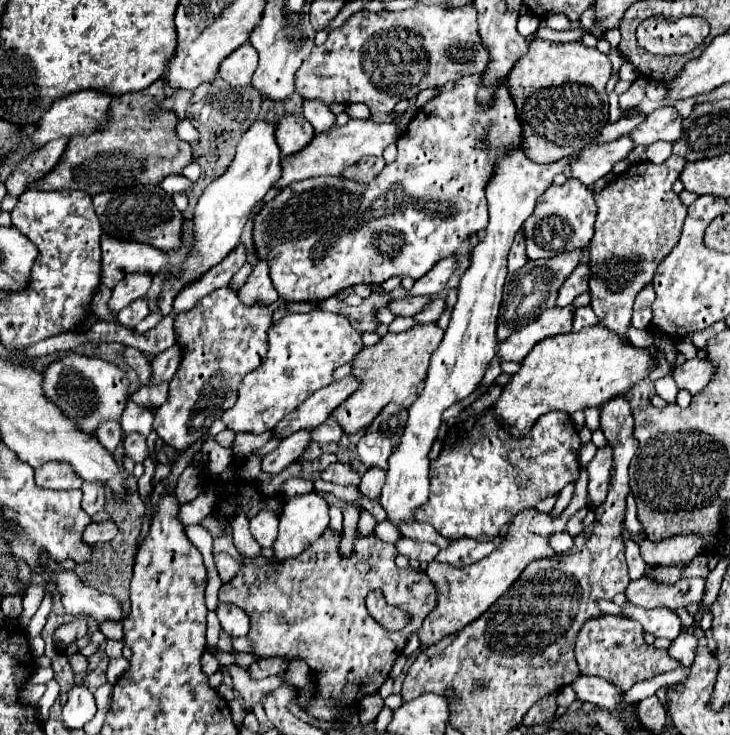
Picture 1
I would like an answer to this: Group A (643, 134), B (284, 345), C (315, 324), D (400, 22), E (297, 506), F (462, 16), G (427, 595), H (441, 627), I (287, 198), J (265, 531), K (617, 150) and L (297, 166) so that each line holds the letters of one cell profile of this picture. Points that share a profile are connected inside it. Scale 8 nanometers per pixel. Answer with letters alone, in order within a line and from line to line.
A
B C
D F
E
G
H
I
J
K
L

